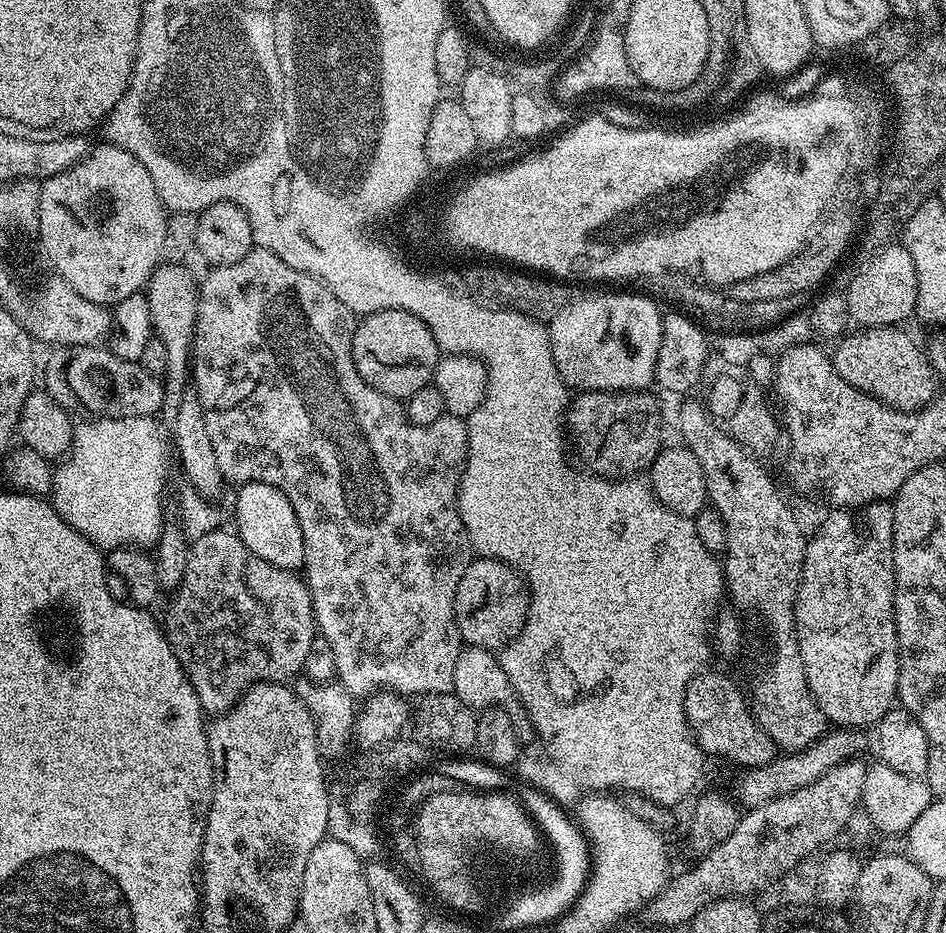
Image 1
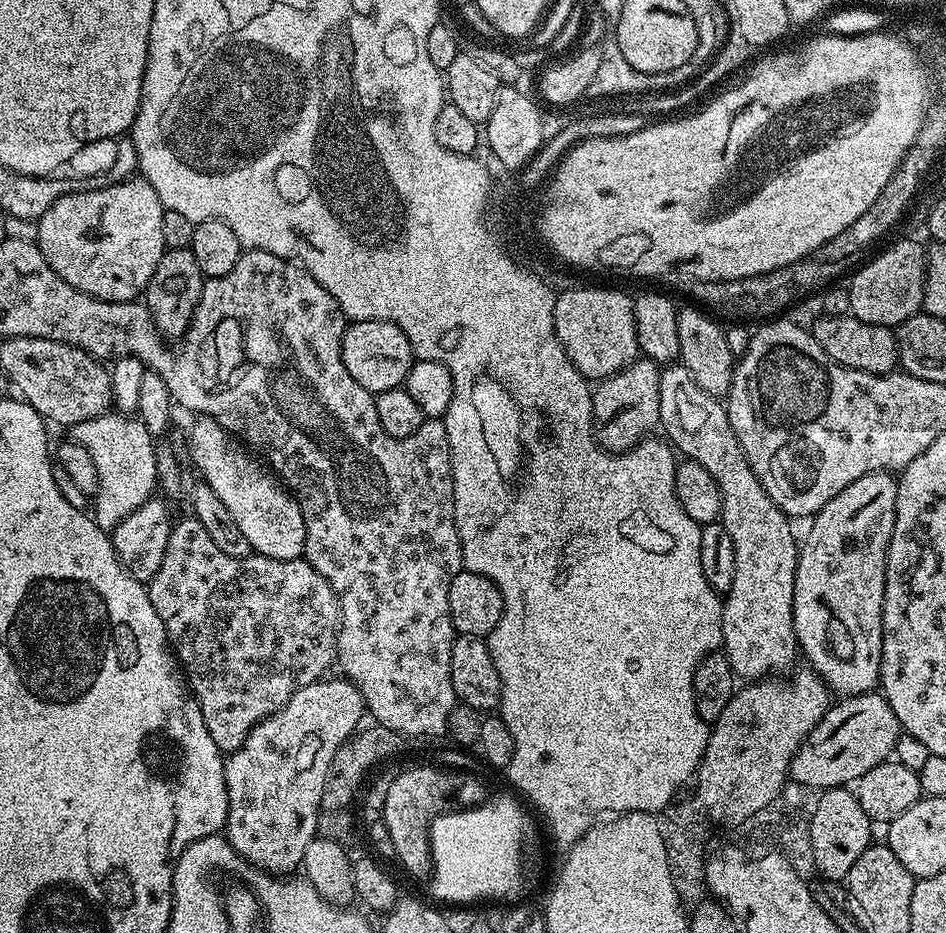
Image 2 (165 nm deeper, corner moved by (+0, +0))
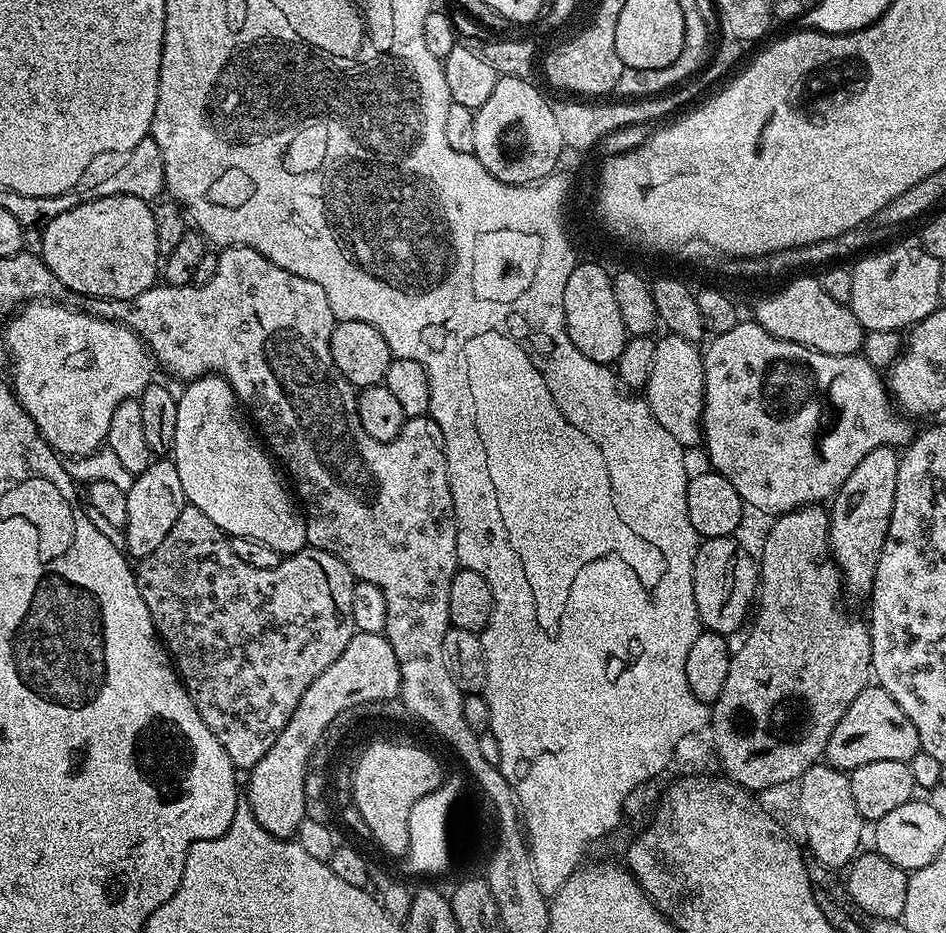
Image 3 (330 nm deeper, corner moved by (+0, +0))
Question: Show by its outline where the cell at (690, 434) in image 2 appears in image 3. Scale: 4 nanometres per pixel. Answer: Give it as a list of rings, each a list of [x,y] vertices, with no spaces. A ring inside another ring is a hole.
[[[664,334],[656,340],[654,362],[646,385],[648,408],[662,427],[686,450],[702,440],[704,419],[704,357],[701,349],[686,338]]]

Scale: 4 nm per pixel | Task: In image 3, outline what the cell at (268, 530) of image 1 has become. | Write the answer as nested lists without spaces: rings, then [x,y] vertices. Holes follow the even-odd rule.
[[[205,374],[198,377],[197,380],[185,383],[183,388],[184,393],[181,391],[178,396],[178,426],[174,429],[174,446],[172,447],[170,458],[176,463],[178,478],[182,482],[185,501],[187,501],[191,507],[202,510],[202,514],[206,514],[206,518],[210,518],[210,522],[214,522],[214,526],[218,526],[229,537],[241,536],[242,538],[257,540],[266,546],[270,546],[274,550],[278,550],[282,554],[301,552],[308,544],[308,526],[301,505],[298,503],[297,497],[290,491],[289,485],[286,483],[277,461],[270,455],[269,449],[265,447],[261,437],[254,431],[253,425],[246,419],[240,401],[237,400],[236,395],[232,393],[232,387],[224,381],[224,377],[222,376]]]

